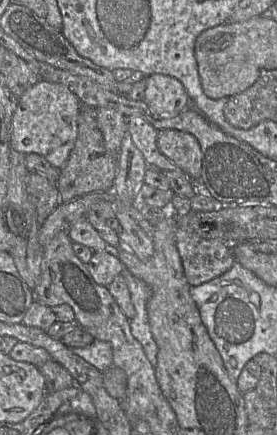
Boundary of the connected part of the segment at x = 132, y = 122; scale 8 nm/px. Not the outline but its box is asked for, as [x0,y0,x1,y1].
[126,115,181,171]

